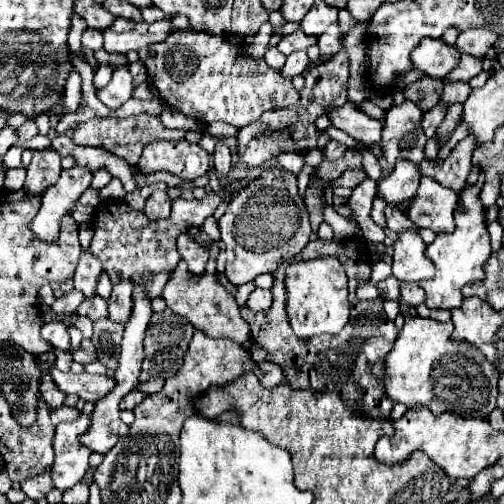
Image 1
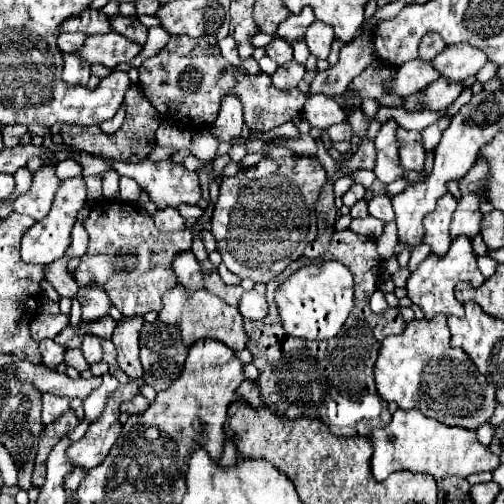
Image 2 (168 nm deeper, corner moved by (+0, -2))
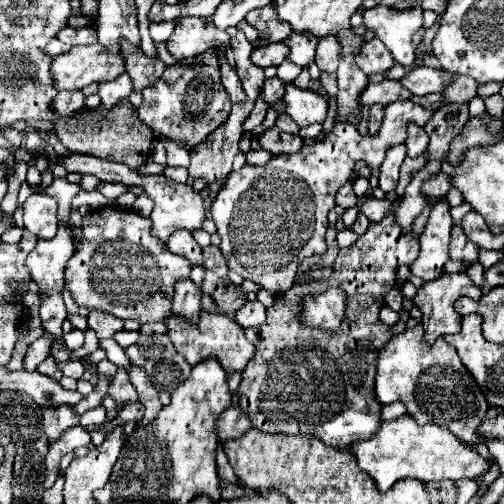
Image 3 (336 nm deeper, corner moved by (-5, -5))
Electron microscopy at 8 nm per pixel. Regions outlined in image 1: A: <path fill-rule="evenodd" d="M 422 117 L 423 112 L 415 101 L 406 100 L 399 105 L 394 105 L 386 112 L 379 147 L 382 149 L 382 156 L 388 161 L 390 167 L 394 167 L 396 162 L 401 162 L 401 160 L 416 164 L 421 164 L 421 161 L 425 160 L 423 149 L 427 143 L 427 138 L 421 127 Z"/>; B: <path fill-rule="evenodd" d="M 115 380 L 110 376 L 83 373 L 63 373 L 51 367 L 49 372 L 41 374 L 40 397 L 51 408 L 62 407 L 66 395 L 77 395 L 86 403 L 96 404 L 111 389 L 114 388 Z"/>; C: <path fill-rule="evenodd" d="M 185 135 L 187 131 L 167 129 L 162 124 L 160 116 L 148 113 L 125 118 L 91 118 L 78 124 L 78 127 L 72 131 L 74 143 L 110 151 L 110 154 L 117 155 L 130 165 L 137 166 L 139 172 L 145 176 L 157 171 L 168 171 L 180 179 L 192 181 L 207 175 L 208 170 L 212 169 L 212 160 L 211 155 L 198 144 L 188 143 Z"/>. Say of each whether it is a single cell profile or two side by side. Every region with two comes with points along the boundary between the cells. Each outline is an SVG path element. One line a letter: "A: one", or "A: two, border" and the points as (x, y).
A: one
B: two, border (49, 372), (55, 385), (65, 395)
C: two, border (184, 139), (157, 139), (150, 142), (142, 150), (137, 160), (137, 165)

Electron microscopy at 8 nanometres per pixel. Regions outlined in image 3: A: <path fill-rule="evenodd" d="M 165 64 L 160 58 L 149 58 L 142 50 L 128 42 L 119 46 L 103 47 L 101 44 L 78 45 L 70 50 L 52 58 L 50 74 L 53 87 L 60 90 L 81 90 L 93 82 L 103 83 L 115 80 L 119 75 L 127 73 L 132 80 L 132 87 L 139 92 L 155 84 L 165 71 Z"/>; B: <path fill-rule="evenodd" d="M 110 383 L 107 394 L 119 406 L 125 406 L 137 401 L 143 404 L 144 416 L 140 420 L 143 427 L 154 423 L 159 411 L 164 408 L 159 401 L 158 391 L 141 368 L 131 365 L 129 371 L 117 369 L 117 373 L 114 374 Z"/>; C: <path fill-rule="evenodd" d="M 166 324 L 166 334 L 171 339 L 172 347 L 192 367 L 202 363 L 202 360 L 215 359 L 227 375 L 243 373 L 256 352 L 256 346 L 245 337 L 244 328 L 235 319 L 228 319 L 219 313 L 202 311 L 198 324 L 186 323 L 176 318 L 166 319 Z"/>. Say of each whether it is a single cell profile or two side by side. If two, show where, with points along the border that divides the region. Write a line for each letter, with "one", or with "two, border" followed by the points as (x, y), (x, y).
A: two, border (119, 45), (122, 59), (125, 72)
B: two, border (128, 371), (128, 380), (136, 391), (138, 400)
C: one

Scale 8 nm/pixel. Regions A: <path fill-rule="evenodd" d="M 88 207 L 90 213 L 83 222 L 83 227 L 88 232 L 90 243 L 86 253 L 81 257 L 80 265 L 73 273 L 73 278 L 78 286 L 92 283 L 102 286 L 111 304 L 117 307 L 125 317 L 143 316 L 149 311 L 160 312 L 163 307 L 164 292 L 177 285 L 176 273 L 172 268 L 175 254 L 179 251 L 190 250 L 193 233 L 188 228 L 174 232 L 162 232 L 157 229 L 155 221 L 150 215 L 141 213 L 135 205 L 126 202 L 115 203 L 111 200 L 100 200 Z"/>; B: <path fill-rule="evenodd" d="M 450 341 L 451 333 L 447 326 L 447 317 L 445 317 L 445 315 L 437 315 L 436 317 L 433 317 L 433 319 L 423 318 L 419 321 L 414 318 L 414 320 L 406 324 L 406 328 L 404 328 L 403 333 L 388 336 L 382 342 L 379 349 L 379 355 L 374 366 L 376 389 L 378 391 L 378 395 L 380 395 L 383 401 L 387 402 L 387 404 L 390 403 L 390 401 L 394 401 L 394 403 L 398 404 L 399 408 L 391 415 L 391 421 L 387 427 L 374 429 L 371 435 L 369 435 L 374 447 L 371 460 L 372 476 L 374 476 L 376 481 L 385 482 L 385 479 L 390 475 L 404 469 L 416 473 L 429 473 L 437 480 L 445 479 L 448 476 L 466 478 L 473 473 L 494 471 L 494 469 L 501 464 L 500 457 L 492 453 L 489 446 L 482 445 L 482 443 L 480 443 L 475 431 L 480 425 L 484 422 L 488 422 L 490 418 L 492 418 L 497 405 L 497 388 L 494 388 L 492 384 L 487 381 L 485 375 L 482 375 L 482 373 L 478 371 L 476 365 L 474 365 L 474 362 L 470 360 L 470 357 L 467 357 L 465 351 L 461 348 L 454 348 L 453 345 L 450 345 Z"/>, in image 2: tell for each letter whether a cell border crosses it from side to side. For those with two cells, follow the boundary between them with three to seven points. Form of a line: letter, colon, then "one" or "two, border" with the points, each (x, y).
A: one
B: two, border (399, 408), (405, 410), (419, 408), (427, 416), (443, 424), (463, 426), (474, 430)

